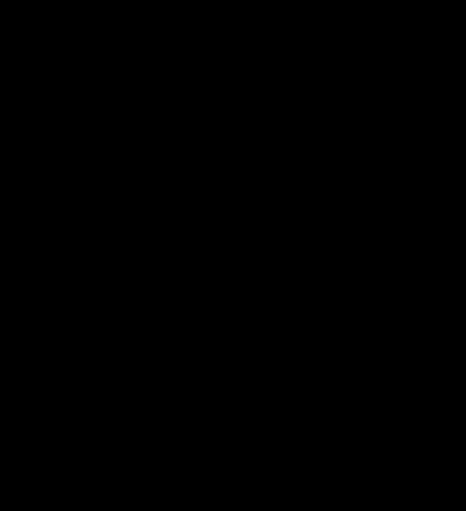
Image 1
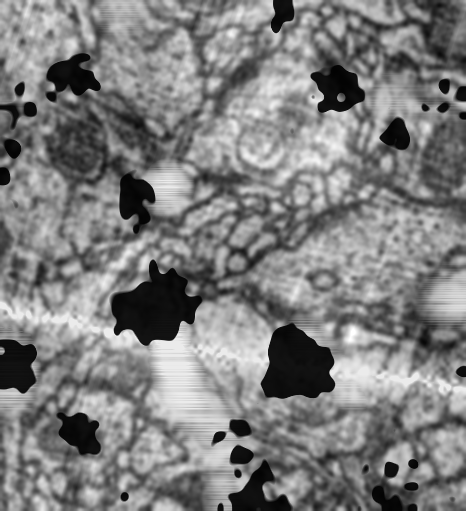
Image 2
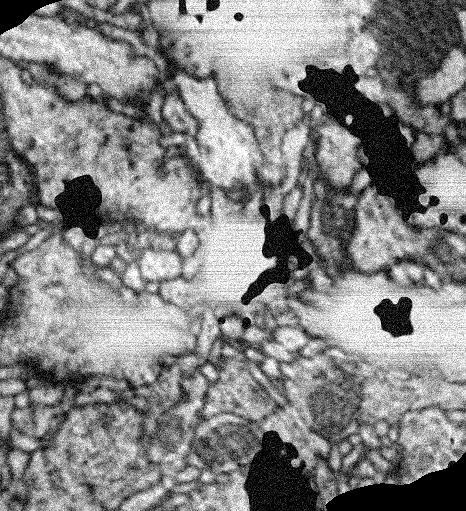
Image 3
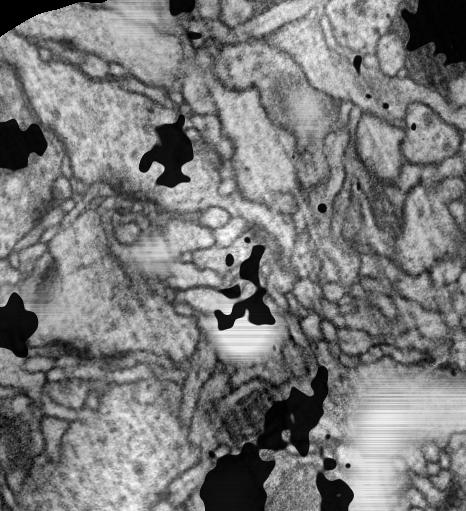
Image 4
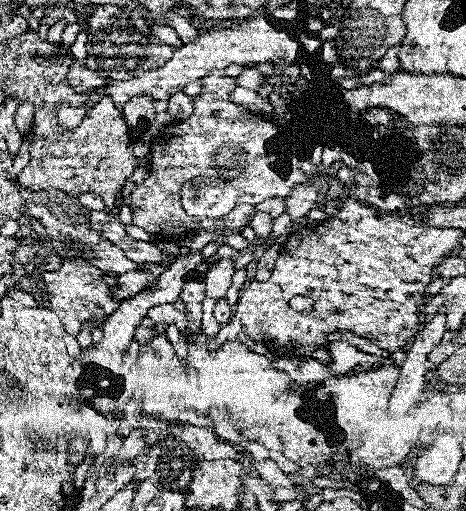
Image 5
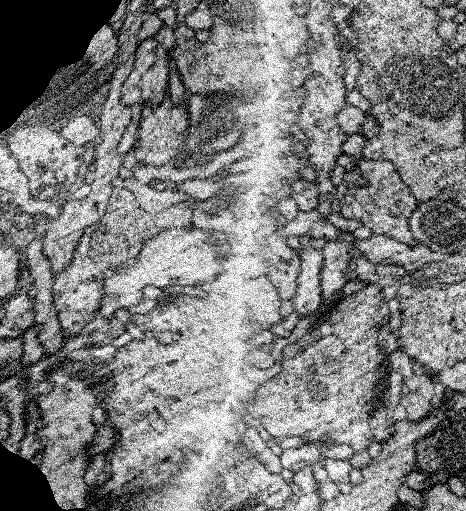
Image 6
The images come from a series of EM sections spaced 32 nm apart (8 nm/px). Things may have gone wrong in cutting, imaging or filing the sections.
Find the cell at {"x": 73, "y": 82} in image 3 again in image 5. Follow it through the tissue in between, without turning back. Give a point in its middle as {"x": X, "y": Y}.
{"x": 454, "y": 266}

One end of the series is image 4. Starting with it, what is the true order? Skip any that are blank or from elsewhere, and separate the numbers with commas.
4, 3, 6, 2, 5

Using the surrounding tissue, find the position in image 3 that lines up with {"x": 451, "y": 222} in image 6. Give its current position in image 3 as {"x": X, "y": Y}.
{"x": 238, "y": 448}

